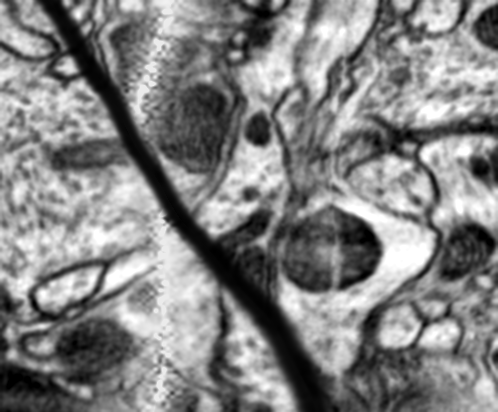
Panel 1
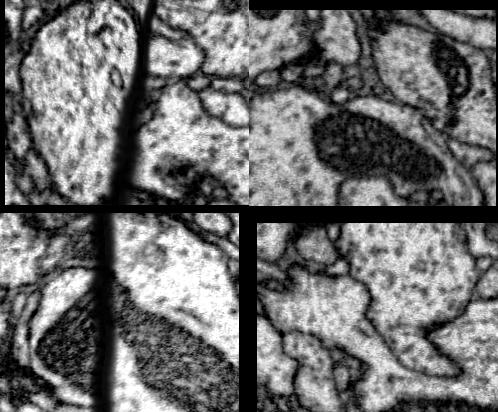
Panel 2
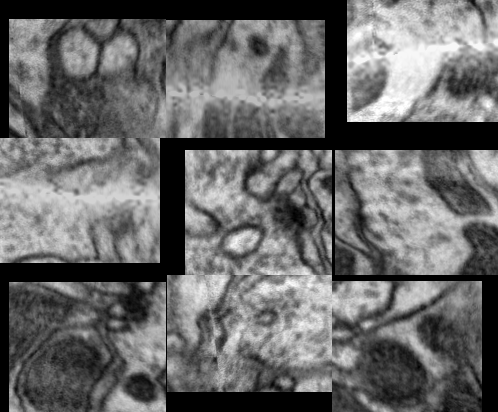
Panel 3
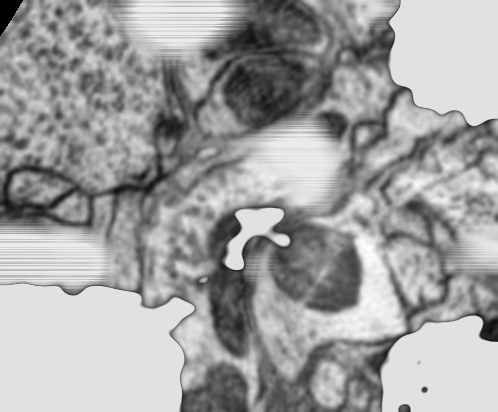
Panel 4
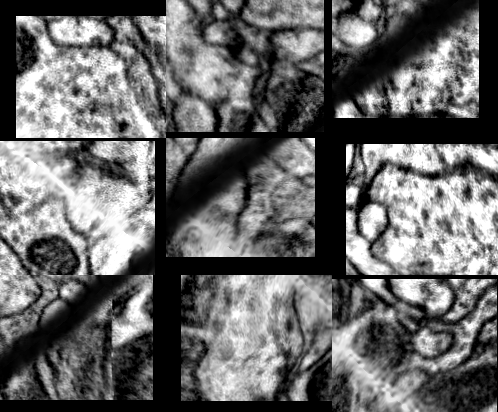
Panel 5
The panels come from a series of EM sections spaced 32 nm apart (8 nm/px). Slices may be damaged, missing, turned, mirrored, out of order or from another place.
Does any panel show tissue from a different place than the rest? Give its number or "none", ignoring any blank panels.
2

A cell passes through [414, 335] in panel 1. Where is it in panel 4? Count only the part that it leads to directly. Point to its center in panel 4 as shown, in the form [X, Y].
[326, 384]

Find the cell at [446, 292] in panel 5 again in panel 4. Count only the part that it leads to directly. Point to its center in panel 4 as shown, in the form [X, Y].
[28, 188]

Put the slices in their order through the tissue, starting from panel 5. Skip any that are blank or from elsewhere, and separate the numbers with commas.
5, 3, 1, 4

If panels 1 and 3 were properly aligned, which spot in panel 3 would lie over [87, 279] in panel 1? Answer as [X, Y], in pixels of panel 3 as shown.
[376, 290]

